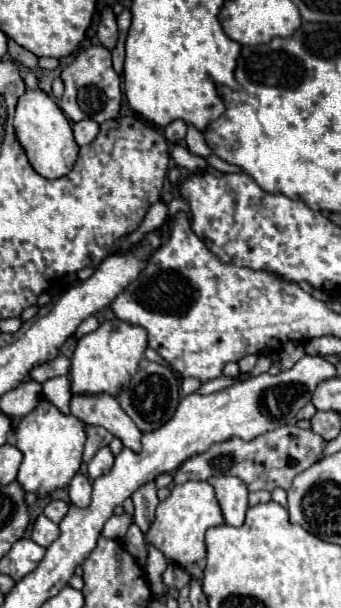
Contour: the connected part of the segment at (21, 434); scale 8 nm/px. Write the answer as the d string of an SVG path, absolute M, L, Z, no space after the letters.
M46 399L40 405L22 417L16 427L16 447L22 451L22 463L18 471L18 483L26 493L36 493L38 497L50 497L56 489L66 487L72 477L78 473L84 451L84 423L74 415L60 413Z

